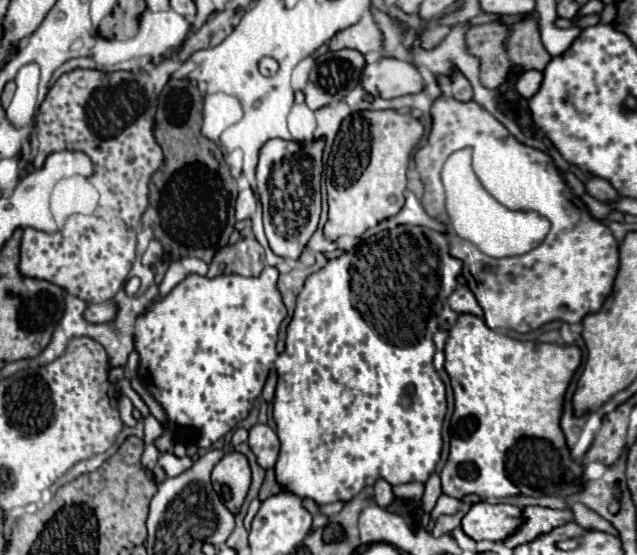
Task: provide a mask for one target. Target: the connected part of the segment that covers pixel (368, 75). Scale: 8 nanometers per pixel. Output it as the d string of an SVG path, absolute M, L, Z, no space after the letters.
M382 58L380 62L366 64L362 72L362 86L376 98L398 98L420 92L422 78L418 70L408 62L394 58Z

